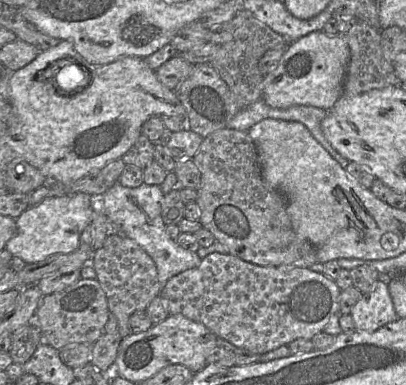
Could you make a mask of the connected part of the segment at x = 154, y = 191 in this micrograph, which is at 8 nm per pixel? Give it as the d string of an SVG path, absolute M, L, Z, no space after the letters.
M117 181L99 198L100 209L108 217L113 228L136 242L153 259L161 289L171 277L198 267L202 261L196 252L183 249L167 234L161 217L161 201L164 195L159 185L142 183L139 187L129 188Z

